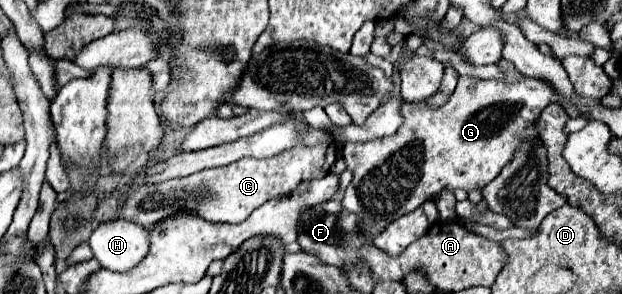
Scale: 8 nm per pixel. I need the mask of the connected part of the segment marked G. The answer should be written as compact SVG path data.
M501 59L499 67L505 71L503 81L483 81L473 77L459 77L457 89L443 107L427 107L403 103L403 125L397 133L375 139L373 143L345 143L343 159L347 171L353 173L353 181L345 189L343 209L359 215L359 229L365 239L375 239L389 223L399 219L405 213L415 211L425 201L437 201L443 191L465 189L471 191L475 187L485 187L491 179L499 175L499 171L511 161L513 151L519 145L519 139L533 139L535 133L531 129L533 119L547 107L547 103L559 103L565 107L569 117L583 115L569 101L561 101L557 93L539 79L523 77L509 61Z

